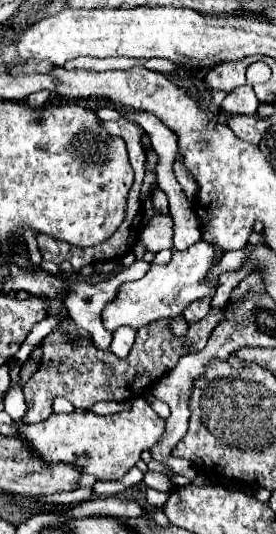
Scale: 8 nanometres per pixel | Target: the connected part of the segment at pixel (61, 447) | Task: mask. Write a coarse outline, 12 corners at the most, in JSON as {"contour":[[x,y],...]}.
{"contour":[[131,411],[53,413],[19,429],[49,465],[99,481],[135,467],[165,421]]}

